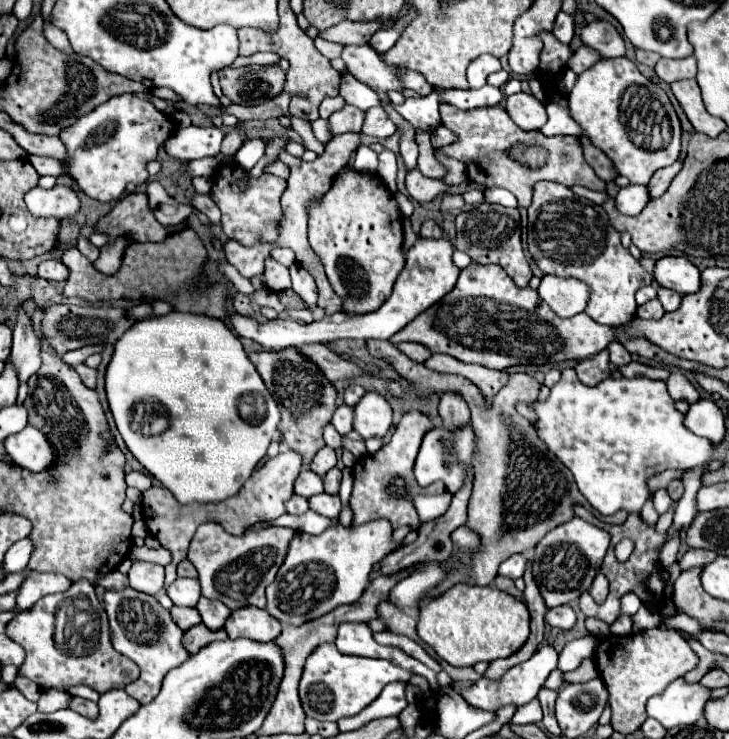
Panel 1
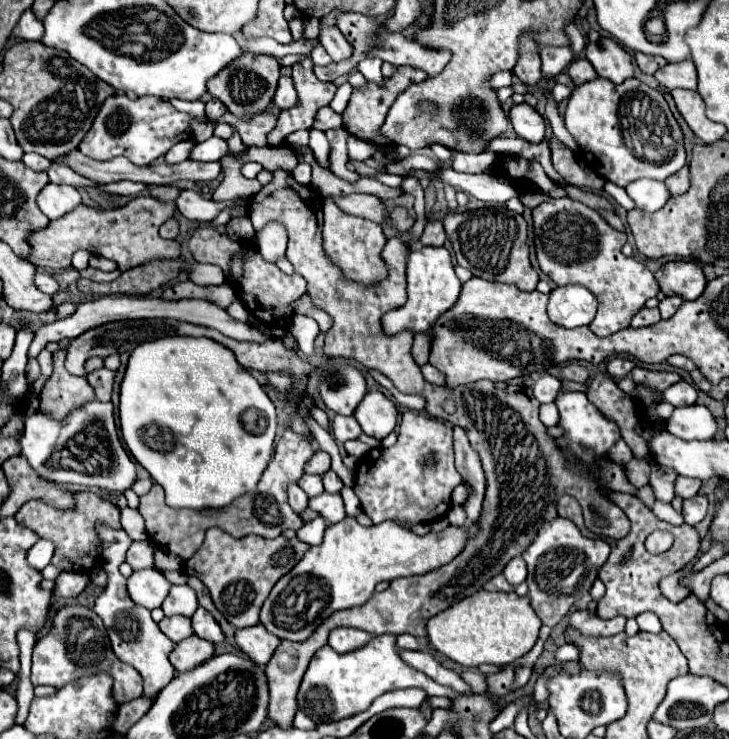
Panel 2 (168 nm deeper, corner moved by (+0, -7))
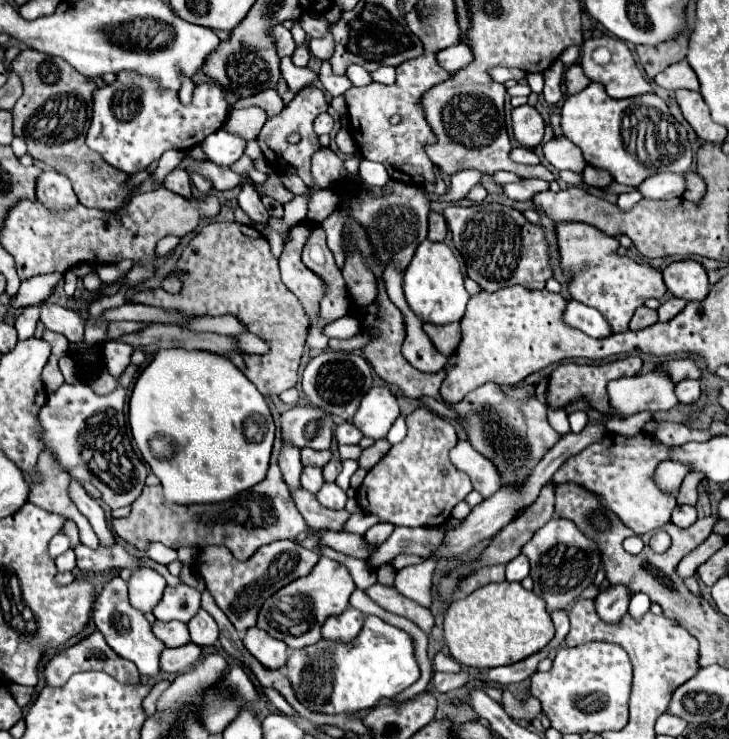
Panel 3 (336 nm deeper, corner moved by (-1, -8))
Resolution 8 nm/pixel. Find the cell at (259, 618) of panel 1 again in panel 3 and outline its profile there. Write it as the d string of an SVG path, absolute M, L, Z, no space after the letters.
M257 626L247 630L243 644L269 670L277 670L287 662L287 646Z

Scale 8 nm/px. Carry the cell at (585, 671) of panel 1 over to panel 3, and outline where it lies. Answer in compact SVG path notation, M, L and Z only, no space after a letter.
M503 690L503 708L513 720L527 720L527 722L533 722L541 712L539 700L529 698L527 702L519 702L513 698L509 690Z

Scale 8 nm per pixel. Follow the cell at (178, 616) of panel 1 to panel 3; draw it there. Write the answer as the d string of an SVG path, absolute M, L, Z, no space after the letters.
M155 620L151 624L151 630L155 634L157 640L161 640L167 648L179 648L189 644L189 634L187 634L187 626L183 622L161 622Z

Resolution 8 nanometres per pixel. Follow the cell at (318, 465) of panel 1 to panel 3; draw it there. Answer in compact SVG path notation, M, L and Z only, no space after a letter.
M313 448L301 450L301 462L305 466L325 466L329 460L331 460L329 450L313 450Z

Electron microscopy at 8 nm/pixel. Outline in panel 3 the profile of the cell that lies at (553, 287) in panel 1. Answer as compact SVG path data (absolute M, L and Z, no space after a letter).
M569 300L567 310L565 310L565 320L573 328L585 332L591 338L607 338L613 334L609 322L603 318L599 310L583 306L581 302L575 302L575 300Z

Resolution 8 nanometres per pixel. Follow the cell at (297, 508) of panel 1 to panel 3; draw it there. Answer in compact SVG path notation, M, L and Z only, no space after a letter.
M283 442L281 454L279 454L279 468L281 468L283 478L285 478L285 482L287 482L289 488L301 486L299 484L299 476L301 476L303 464L299 460L299 448L297 446L293 446L289 442Z

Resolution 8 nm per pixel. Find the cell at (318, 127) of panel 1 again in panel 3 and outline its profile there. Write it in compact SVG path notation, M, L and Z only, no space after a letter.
M339 130L339 134L337 134L337 138L335 138L335 142L337 142L337 146L339 146L339 150L341 152L345 152L345 154L355 154L357 152L357 144L355 144L355 140L351 138L351 134L347 132L347 130Z

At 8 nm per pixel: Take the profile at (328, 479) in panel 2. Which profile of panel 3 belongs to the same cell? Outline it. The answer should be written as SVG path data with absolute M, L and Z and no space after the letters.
M329 460L323 466L323 478L325 478L325 482L335 482L339 472L341 472L341 460Z

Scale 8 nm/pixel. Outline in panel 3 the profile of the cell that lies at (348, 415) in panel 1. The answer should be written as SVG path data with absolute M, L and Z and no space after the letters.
M351 422L339 424L335 434L337 434L337 442L339 442L339 444L359 444L359 440L363 438L363 432L357 430Z

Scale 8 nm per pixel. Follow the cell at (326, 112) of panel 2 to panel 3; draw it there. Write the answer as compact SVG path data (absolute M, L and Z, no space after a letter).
M325 112L321 116L315 118L315 132L321 136L321 134L329 134L333 130L333 118Z

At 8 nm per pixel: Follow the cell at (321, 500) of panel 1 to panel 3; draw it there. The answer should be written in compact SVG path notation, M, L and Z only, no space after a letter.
M325 482L321 486L321 490L317 492L317 500L331 510L341 510L341 508L345 508L347 496L335 482Z

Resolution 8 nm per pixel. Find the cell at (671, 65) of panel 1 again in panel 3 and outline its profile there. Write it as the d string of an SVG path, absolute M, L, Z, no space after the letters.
M687 60L671 64L667 70L659 72L653 78L659 86L667 88L667 90L677 90L677 88L687 88L687 90L699 90L699 82L697 76L693 72L693 68L689 66Z

